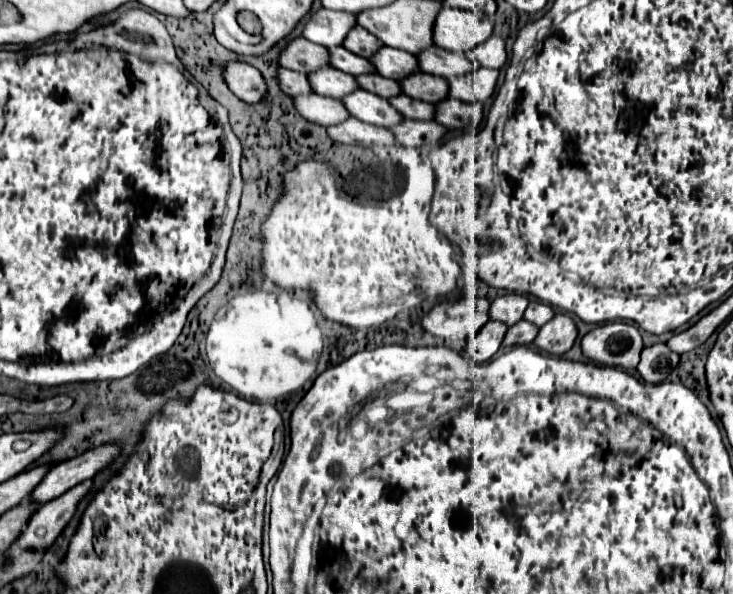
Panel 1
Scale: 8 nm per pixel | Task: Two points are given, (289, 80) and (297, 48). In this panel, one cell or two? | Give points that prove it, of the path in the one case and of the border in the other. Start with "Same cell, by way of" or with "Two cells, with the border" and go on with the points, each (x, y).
Two cells, with the border (279, 66), (288, 68), (292, 71), (297, 71), (306, 74), (307, 76)

